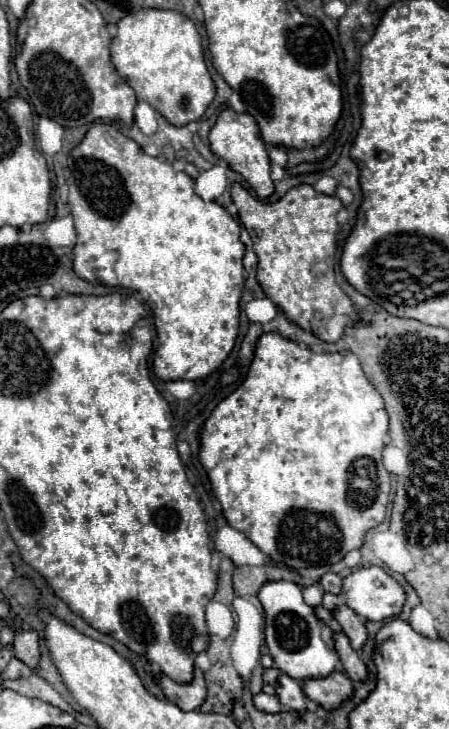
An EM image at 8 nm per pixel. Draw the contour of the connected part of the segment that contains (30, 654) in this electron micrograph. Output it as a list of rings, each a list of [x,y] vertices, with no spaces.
[[[31,629],[27,633],[17,633],[17,637],[13,641],[13,651],[15,651],[15,657],[21,659],[25,665],[29,665],[31,669],[37,669],[39,661],[41,661],[37,631]]]

